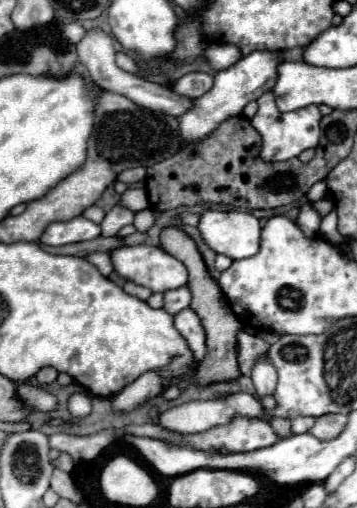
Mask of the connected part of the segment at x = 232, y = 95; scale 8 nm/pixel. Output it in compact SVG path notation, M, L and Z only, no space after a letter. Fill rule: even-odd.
M255 51L241 57L235 65L219 71L215 75L215 85L211 87L211 91L195 99L195 107L191 111L187 111L183 117L177 117L181 133L183 133L183 143L189 145L191 141L201 141L227 117L241 115L243 107L249 101L255 101L265 91L271 91L277 83L277 67L281 63L279 57L281 57L281 51Z

